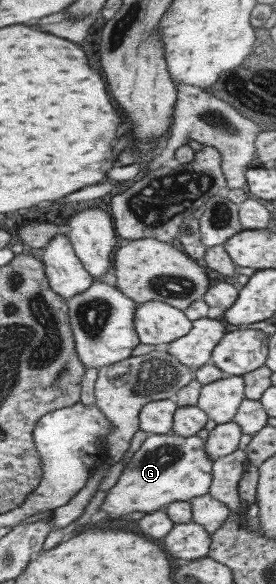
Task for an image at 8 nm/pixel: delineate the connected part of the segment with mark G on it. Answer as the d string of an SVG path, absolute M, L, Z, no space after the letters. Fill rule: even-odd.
M174 434L148 435L123 467L117 482L106 491L104 502L98 507L96 518L114 520L122 516L129 517L132 512L152 513L172 502L190 501L194 497L207 494L212 481L211 469L214 460L207 458L203 448L204 440L196 435L186 438Z

